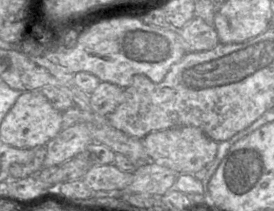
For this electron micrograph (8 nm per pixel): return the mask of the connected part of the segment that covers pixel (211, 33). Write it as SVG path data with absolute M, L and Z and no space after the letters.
M194 17L181 29L175 29L180 37L185 53L207 51L220 42L213 25L208 25L200 18Z

